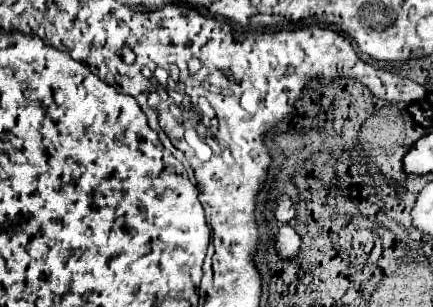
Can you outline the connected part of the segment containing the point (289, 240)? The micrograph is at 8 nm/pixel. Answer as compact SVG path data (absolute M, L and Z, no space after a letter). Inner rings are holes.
M284 225L276 233L276 245L274 247L276 247L276 253L282 261L292 261L300 251L300 243L302 243L300 235L290 225Z

